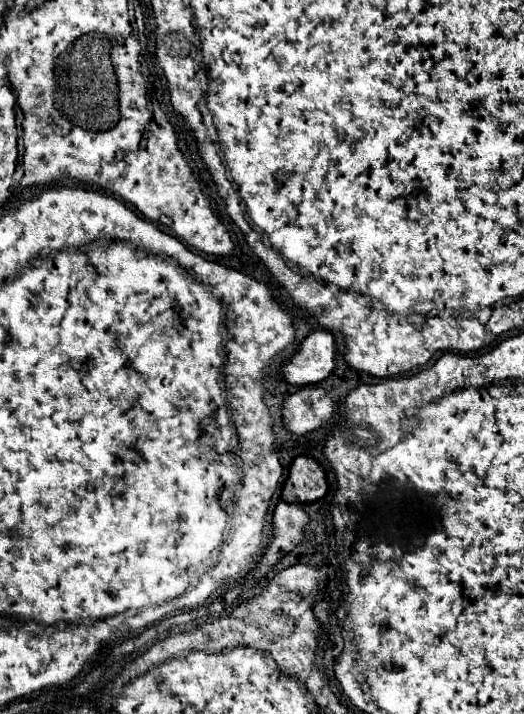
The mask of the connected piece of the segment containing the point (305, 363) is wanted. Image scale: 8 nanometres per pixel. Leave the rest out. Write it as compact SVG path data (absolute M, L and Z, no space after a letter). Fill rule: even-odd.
M312 331L292 355L292 359L280 369L282 379L290 385L312 385L330 375L334 369L336 345L330 331Z

